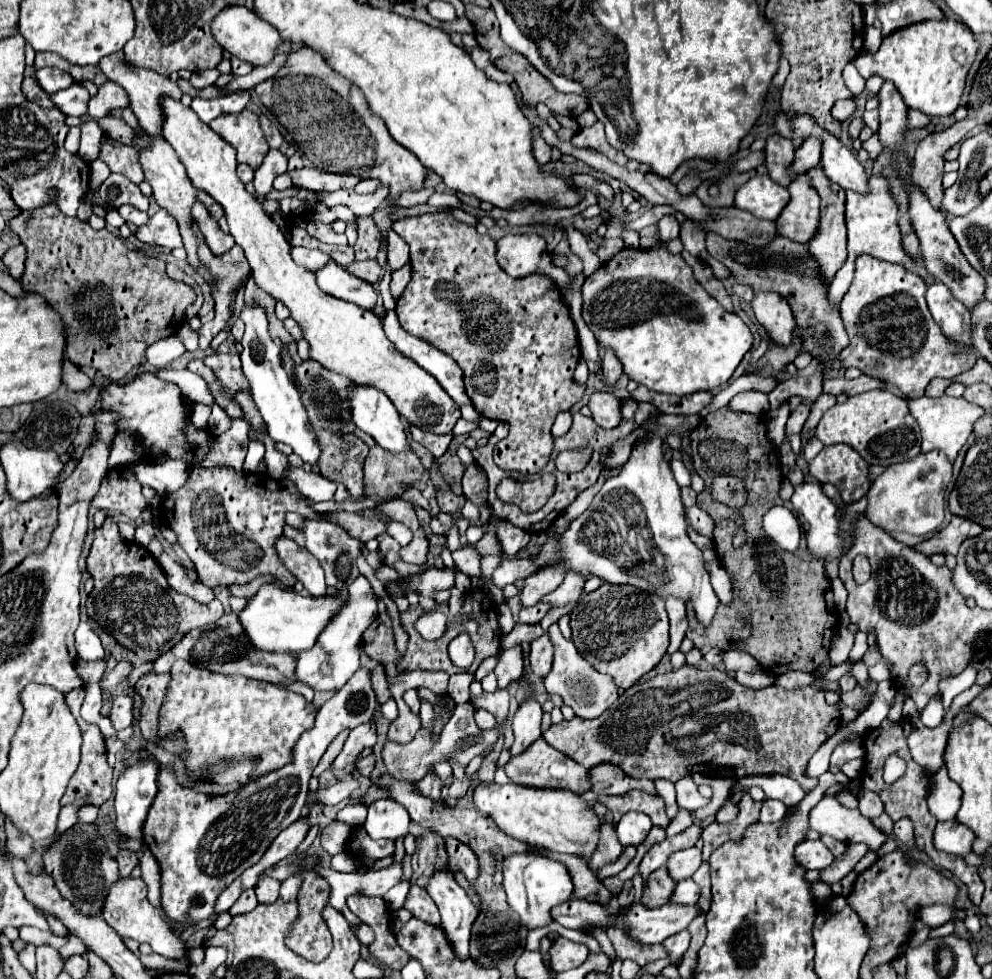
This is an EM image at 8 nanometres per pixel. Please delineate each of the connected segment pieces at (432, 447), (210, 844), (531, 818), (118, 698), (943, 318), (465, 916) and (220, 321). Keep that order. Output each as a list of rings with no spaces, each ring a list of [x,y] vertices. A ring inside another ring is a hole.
[[[411,427],[411,437],[413,437],[417,443],[425,445],[435,457],[441,457],[441,455],[447,451],[449,443],[451,443],[451,435],[433,435],[433,433],[421,431],[421,429],[417,429],[417,427]]]
[[[367,669],[355,671],[355,675],[337,691],[319,711],[315,717],[315,725],[311,731],[305,731],[299,741],[295,743],[291,751],[291,763],[287,763],[281,769],[275,769],[267,775],[261,775],[259,779],[253,779],[251,783],[241,785],[237,791],[231,791],[227,795],[209,795],[199,793],[191,787],[183,787],[175,771],[171,767],[161,767],[159,771],[159,791],[155,795],[155,803],[151,805],[151,811],[147,813],[145,825],[143,825],[143,841],[149,847],[149,851],[155,855],[161,867],[161,899],[163,909],[169,919],[183,921],[183,923],[199,923],[203,919],[209,919],[213,915],[213,905],[219,893],[237,879],[245,869],[253,867],[261,861],[273,839],[289,827],[293,821],[299,819],[299,811],[305,805],[307,799],[307,783],[313,775],[313,769],[317,767],[321,755],[325,753],[327,745],[341,733],[343,729],[355,729],[357,725],[369,723],[373,719],[375,711],[375,693],[371,689],[371,675]]]
[[[481,783],[473,791],[473,803],[477,811],[489,815],[503,833],[527,845],[545,847],[569,855],[583,855],[587,859],[595,853],[601,819],[595,815],[589,803],[585,803],[571,791],[547,791],[535,787],[519,787],[515,783]]]
[[[115,695],[115,701],[113,701],[113,709],[109,713],[111,721],[113,721],[113,727],[119,731],[119,729],[125,729],[131,725],[131,715],[133,711],[133,701],[129,695]]]
[[[935,281],[927,287],[925,299],[927,299],[933,319],[941,325],[945,335],[949,339],[953,339],[955,343],[971,345],[969,343],[969,329],[971,329],[969,309],[963,307],[963,303],[959,303],[951,295],[951,291],[939,281]]]
[[[447,863],[427,879],[425,889],[439,907],[441,927],[455,947],[455,953],[459,955],[459,959],[467,959],[471,927],[479,915],[479,909],[457,885],[457,881],[453,879],[453,871],[447,867]]]
[[[191,219],[191,229],[195,231],[195,237],[199,237],[199,261],[203,263],[203,267],[207,267],[207,271],[211,271],[211,275],[215,275],[215,287],[211,287],[211,283],[207,283],[209,289],[211,289],[211,293],[213,293],[213,299],[215,301],[215,317],[213,317],[213,321],[205,323],[201,327],[201,333],[199,333],[199,347],[201,349],[209,349],[211,339],[225,327],[227,319],[230,318],[230,305],[233,303],[233,297],[235,297],[235,287],[249,277],[249,263],[247,263],[247,259],[243,255],[243,249],[239,245],[235,245],[233,249],[229,249],[223,255],[213,255],[207,249],[207,243],[205,243],[205,239],[203,239],[199,227],[197,227],[197,223],[193,219]]]

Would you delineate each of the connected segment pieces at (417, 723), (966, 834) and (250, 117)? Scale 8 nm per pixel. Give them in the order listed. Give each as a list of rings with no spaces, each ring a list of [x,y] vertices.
[[[401,703],[397,707],[399,707],[399,717],[395,721],[391,721],[389,731],[387,731],[387,739],[393,743],[395,741],[397,743],[409,743],[415,737],[417,729],[421,727],[421,719],[417,715],[413,715],[405,703]]]
[[[951,819],[951,821],[939,821],[937,829],[935,829],[935,847],[951,853],[951,855],[959,855],[959,857],[967,857],[971,853],[971,847],[975,843],[975,833],[965,827],[963,823]]]
[[[247,109],[237,114],[219,115],[209,123],[209,127],[231,143],[237,149],[237,161],[247,163],[253,171],[261,165],[269,151],[257,115]]]

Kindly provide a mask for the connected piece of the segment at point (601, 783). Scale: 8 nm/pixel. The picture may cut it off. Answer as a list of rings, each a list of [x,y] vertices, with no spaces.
[[[599,763],[589,769],[591,791],[595,795],[625,795],[631,789],[657,793],[651,779],[635,779],[611,763]]]

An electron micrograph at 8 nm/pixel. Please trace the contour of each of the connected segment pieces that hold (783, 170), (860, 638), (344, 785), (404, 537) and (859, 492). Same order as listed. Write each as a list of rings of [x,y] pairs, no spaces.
[[[771,135],[765,141],[765,167],[769,169],[769,177],[787,187],[793,177],[787,175],[787,167],[793,161],[795,145],[791,145],[789,139],[783,139],[781,135]]]
[[[859,631],[859,633],[855,635],[855,645],[853,645],[851,653],[849,653],[849,661],[859,661],[859,659],[863,659],[863,655],[865,655],[867,649],[869,649],[869,645],[867,645],[867,635]]]
[[[355,778],[337,781],[333,783],[333,785],[329,785],[329,787],[317,791],[317,803],[325,803],[325,805],[329,805],[329,807],[339,805],[339,803],[345,801],[357,787],[359,787],[359,781]]]
[[[387,521],[387,533],[389,533],[399,545],[407,545],[407,543],[411,541],[411,531],[409,531],[403,523]]]
[[[831,445],[809,463],[811,475],[819,483],[831,483],[849,505],[859,501],[869,489],[869,463],[849,445]]]

